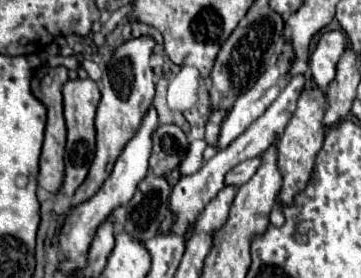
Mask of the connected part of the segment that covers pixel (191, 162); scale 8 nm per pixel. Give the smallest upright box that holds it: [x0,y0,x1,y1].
[179,139,207,175]

